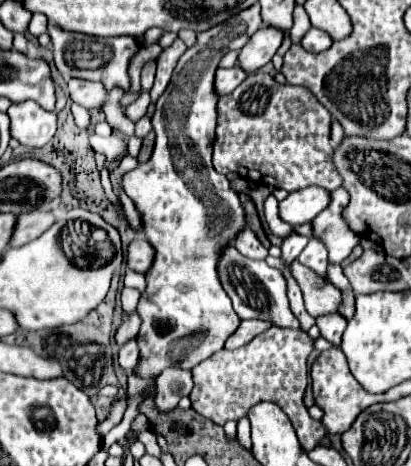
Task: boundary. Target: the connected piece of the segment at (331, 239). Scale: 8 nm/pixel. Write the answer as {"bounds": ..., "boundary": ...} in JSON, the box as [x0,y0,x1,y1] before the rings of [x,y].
{"bounds":[311,187,359,263],"boundary":[[[339,187],[329,195],[331,195],[329,207],[323,209],[311,221],[311,227],[313,227],[313,237],[323,241],[323,245],[327,247],[329,263],[341,263],[359,243],[359,237],[353,235],[353,231],[349,231],[349,227],[345,227],[345,221],[341,219],[341,207],[349,203],[349,193]]]}

